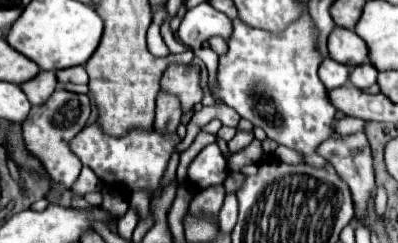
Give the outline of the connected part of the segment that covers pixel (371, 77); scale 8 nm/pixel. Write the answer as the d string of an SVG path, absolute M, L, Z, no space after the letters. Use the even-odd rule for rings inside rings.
M369 62L369 64L361 64L361 66L353 68L349 80L357 88L369 88L369 86L373 86L377 82L377 74L379 74L379 70L375 70L373 64Z

